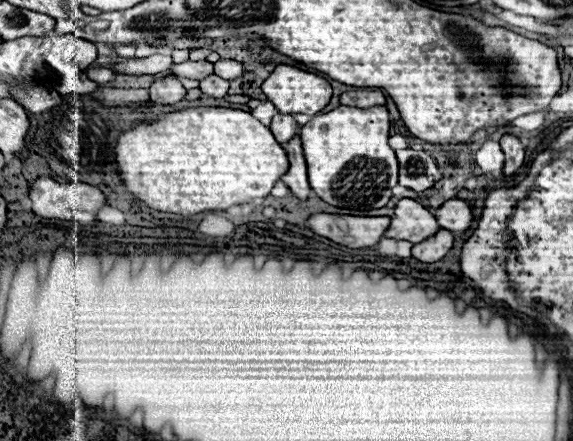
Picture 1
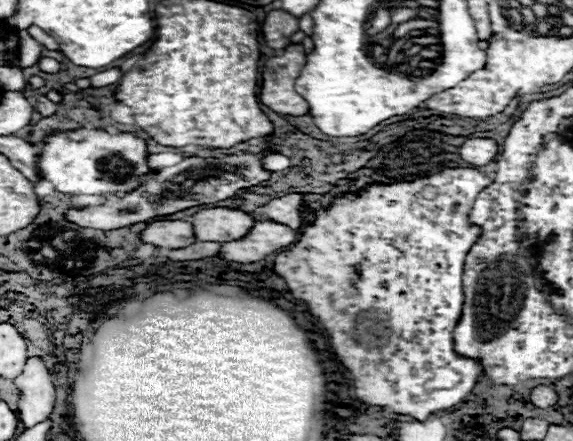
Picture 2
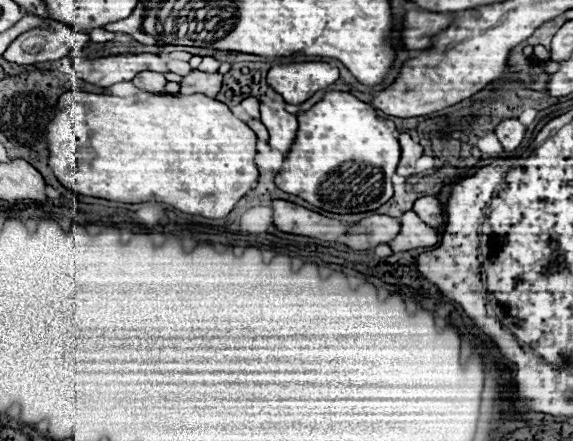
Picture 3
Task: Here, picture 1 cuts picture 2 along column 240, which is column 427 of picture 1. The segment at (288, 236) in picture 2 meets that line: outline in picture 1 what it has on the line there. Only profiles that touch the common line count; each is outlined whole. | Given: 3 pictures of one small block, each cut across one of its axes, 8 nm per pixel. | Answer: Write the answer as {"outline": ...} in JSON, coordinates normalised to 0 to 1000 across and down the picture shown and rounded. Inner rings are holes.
{"outline":[[[764,522],[757,535],[719,558],[719,585],[733,594],[764,594],[789,562],[792,535],[782,522]]]}

